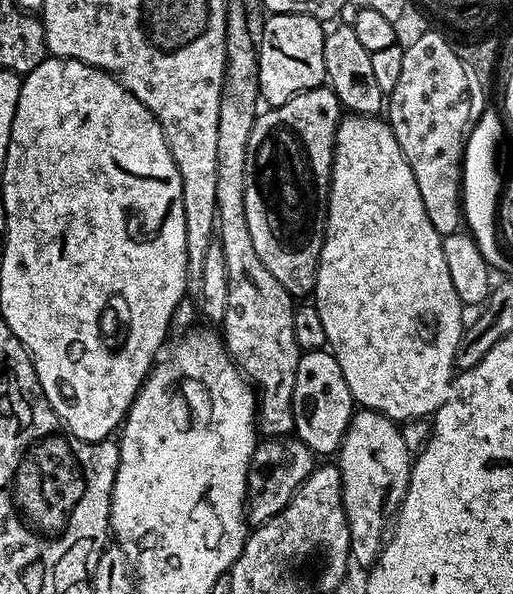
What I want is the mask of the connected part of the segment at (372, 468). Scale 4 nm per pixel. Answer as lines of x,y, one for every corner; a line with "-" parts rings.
364,408
358,409
352,420
349,421
349,427
345,430
345,435
341,441
341,449
335,455
335,465
337,471
341,474
341,499
343,500
343,508
345,509
345,519
347,520
347,528
349,529
349,557
354,567
362,566
368,568
377,561
378,556
381,554
381,547
383,539
387,534
387,522
385,526
385,501
389,498
389,489
393,486
394,499
400,500
405,496
405,489
409,487
409,467
411,465
411,451
407,448
407,444
403,444
403,436
401,435
401,427
398,423
394,422
392,418
383,416
374,410
367,410

